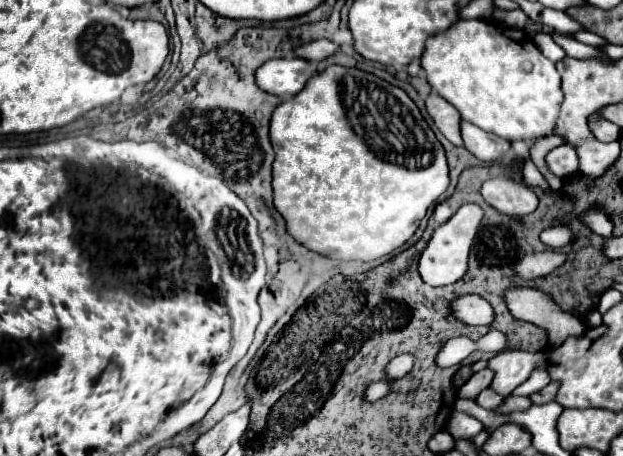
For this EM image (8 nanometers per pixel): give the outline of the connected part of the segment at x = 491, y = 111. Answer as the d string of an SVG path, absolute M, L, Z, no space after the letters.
M459 19L451 29L427 37L421 67L427 73L427 81L435 93L449 101L463 119L495 133L507 141L535 141L547 137L555 127L555 119L563 101L561 77L555 63L547 59L533 43L531 35L521 29L501 27L495 21L463 21Z

